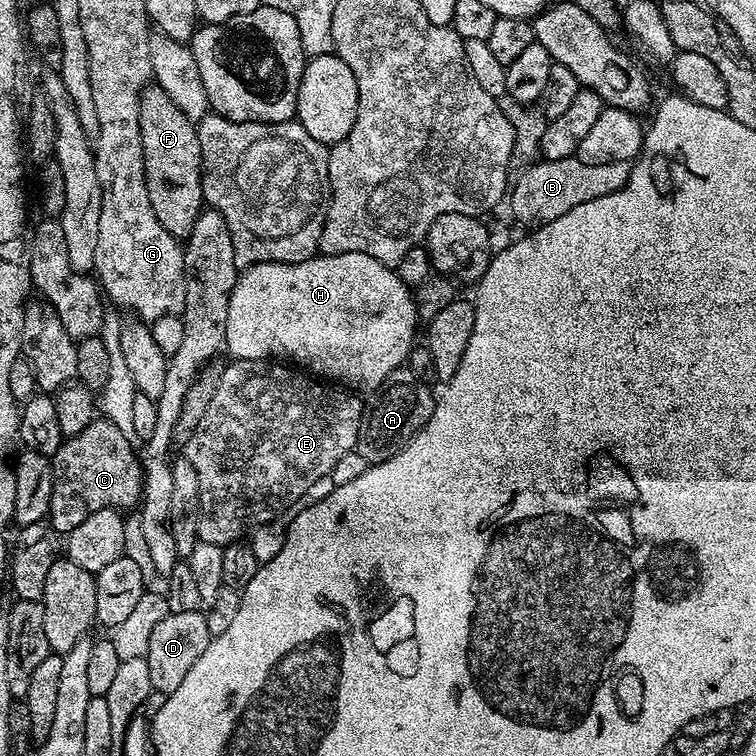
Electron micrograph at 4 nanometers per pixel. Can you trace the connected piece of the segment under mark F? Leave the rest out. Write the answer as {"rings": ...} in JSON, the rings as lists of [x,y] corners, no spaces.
{"rings":[[[149,86],[140,96],[140,129],[150,206],[154,206],[158,222],[170,230],[175,240],[187,241],[190,230],[194,230],[194,222],[205,207],[200,181],[202,146],[198,142],[196,124],[174,106],[166,90]]]}

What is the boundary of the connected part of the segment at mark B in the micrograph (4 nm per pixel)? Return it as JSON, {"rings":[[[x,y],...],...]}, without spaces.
{"rings":[[[575,156],[562,158],[561,160],[537,159],[537,164],[532,164],[520,177],[515,177],[510,188],[510,200],[512,196],[512,212],[527,226],[539,226],[554,222],[554,218],[562,218],[574,206],[582,202],[594,202],[594,198],[603,198],[605,194],[614,194],[614,190],[624,188],[632,173],[632,164],[629,162],[605,162],[602,166],[586,166],[586,162],[576,159]]]}

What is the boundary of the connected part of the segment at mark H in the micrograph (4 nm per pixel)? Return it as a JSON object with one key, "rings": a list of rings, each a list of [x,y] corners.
{"rings":[[[361,252],[330,254],[329,256],[317,254],[311,256],[306,262],[298,262],[297,264],[283,264],[282,262],[251,264],[249,268],[243,269],[237,275],[236,285],[230,294],[230,311],[226,317],[224,348],[226,352],[229,352],[229,357],[232,360],[271,361],[275,358],[280,362],[291,362],[293,365],[307,370],[313,377],[323,378],[333,385],[343,386],[356,394],[367,394],[378,386],[382,386],[382,382],[386,382],[386,377],[407,361],[417,343],[416,324],[418,325],[418,317],[413,289],[407,288],[402,282],[402,278],[398,278],[395,267],[378,262],[378,258],[370,258],[370,254],[362,254]]]}

